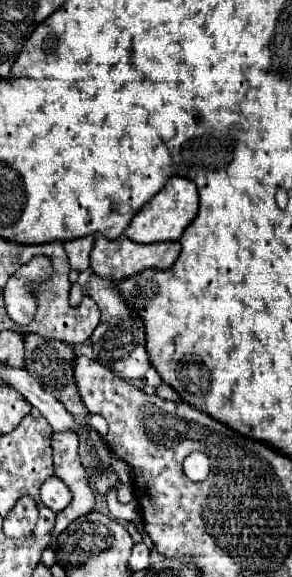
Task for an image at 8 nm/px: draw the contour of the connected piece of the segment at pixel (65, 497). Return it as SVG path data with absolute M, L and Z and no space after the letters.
M51 477L49 481L45 481L45 485L41 485L41 501L55 513L63 511L71 503L71 499L73 495L69 487L59 477Z

